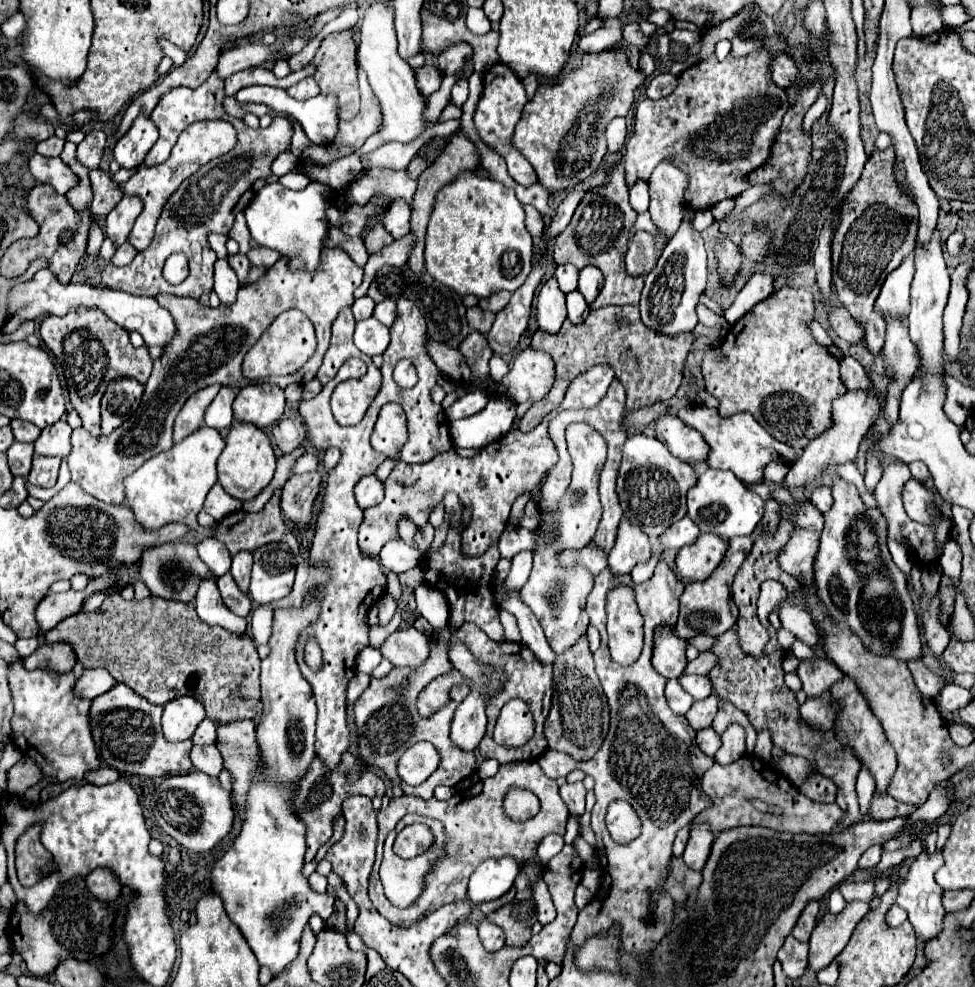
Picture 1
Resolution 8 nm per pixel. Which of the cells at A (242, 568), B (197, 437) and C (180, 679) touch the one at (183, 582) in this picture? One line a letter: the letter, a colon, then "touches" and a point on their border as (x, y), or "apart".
A: apart
B: touches (190, 541)
C: touches (171, 599)

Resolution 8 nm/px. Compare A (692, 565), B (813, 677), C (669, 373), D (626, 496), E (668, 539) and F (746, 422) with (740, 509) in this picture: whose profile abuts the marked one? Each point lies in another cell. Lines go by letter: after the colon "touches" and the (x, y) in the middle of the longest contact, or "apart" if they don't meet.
A: touches (715, 534)
B: apart
C: apart
D: touches (687, 493)
E: touches (694, 522)
F: touches (732, 473)

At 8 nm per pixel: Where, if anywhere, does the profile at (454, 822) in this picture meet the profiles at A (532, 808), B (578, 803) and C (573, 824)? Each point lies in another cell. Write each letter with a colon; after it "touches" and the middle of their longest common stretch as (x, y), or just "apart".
A: touches (532, 793)
B: touches (564, 801)
C: touches (565, 825)

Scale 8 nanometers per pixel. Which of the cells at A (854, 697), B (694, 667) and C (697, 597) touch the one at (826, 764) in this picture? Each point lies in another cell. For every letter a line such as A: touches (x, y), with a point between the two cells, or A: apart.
A: touches (847, 744)
B: touches (718, 659)
C: touches (727, 631)

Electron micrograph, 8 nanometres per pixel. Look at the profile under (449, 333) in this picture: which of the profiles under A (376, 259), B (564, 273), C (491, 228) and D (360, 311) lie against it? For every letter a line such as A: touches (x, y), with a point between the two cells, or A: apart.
A: touches (379, 269)
B: apart
C: touches (442, 283)
D: touches (371, 298)

